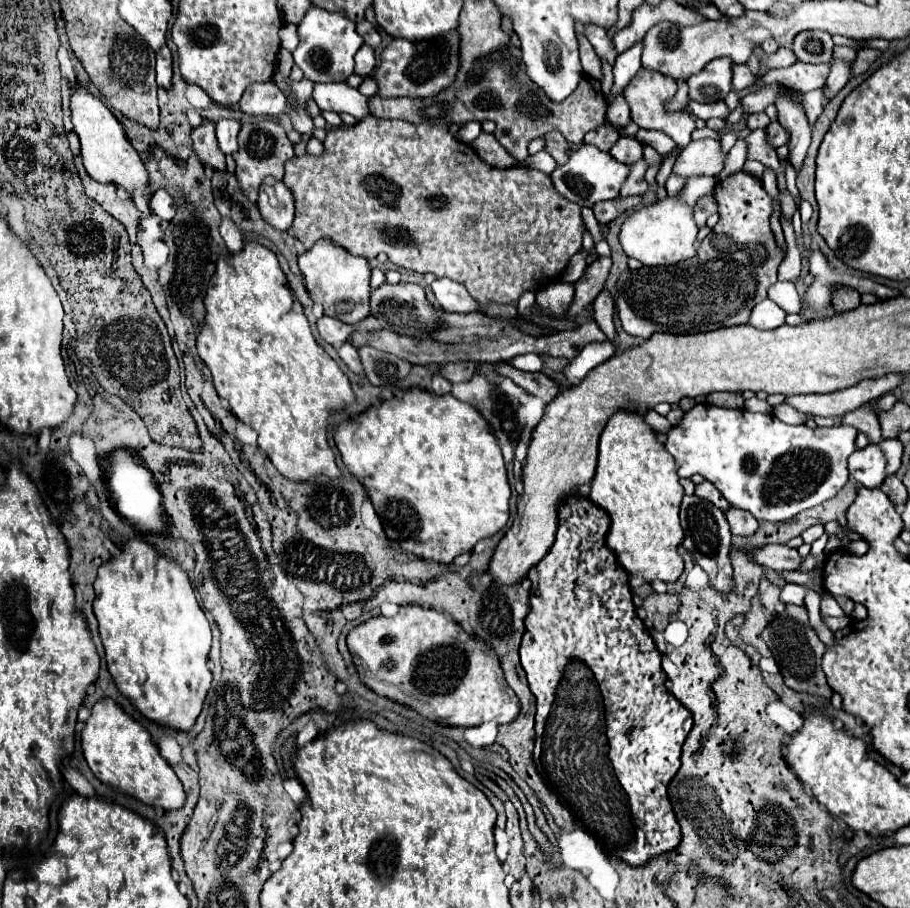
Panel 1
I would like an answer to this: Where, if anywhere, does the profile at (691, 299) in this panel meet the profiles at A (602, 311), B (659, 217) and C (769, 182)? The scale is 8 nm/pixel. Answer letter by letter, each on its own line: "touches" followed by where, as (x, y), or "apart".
A: touches (613, 304)
B: touches (673, 264)
C: touches (767, 190)

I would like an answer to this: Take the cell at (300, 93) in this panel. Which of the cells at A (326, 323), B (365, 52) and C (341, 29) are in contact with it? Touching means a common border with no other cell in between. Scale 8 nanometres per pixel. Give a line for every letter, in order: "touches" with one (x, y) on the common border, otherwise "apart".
A: apart
B: apart
C: touches (310, 80)

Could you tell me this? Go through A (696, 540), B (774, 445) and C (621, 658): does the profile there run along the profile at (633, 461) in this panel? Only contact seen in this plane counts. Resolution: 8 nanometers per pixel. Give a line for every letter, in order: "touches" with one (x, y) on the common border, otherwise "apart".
A: touches (679, 520)
B: touches (673, 459)
C: touches (606, 533)

